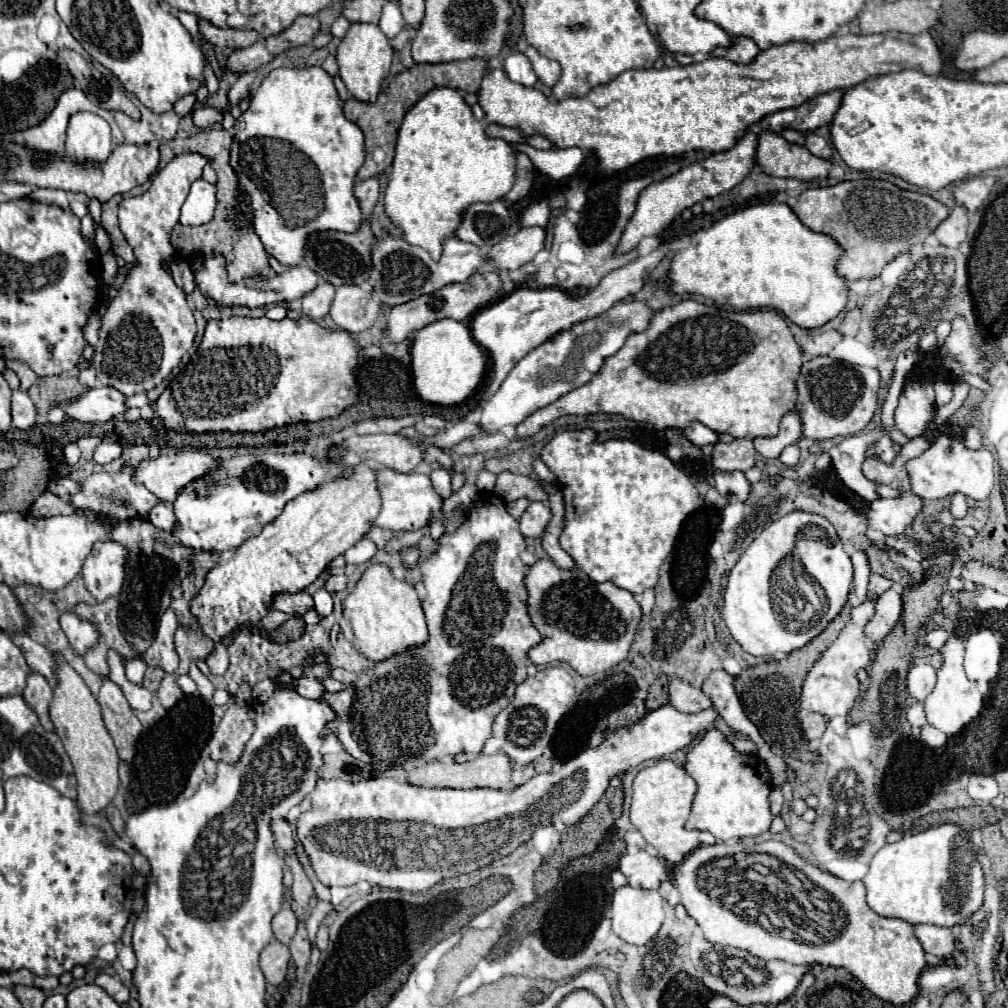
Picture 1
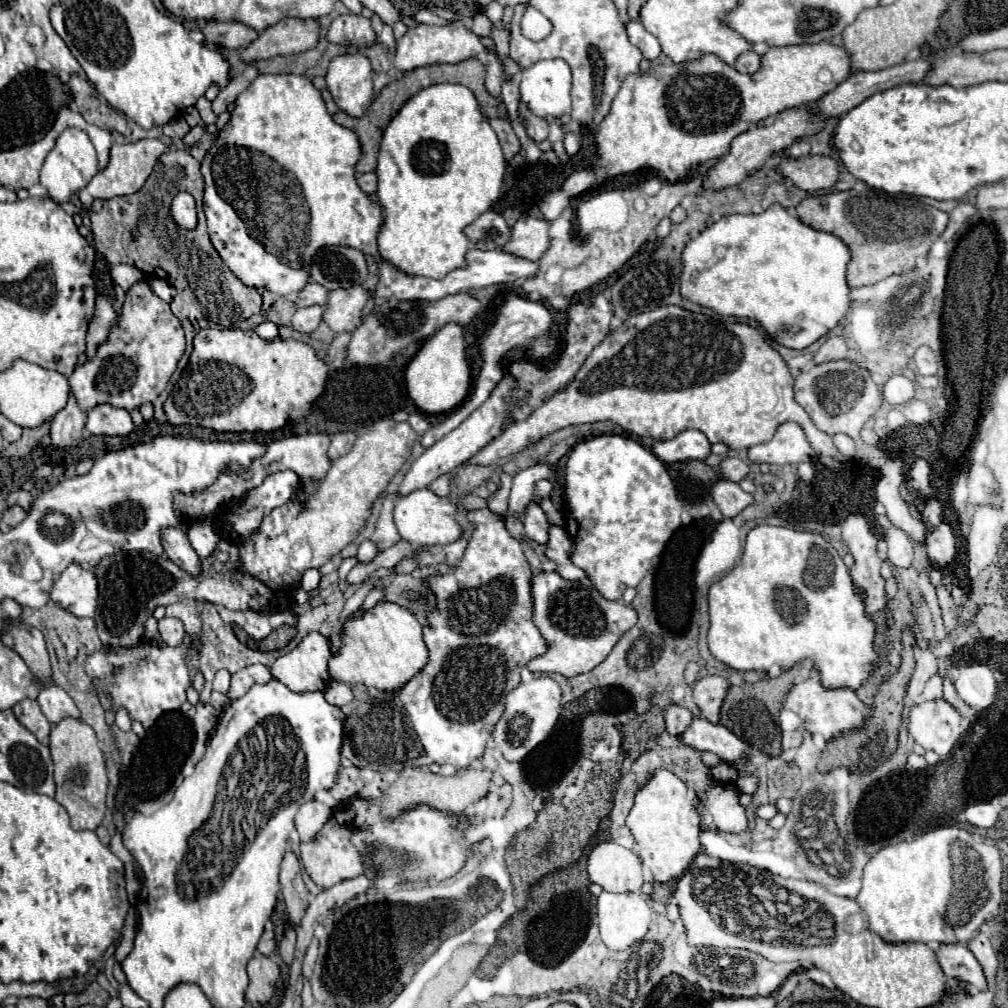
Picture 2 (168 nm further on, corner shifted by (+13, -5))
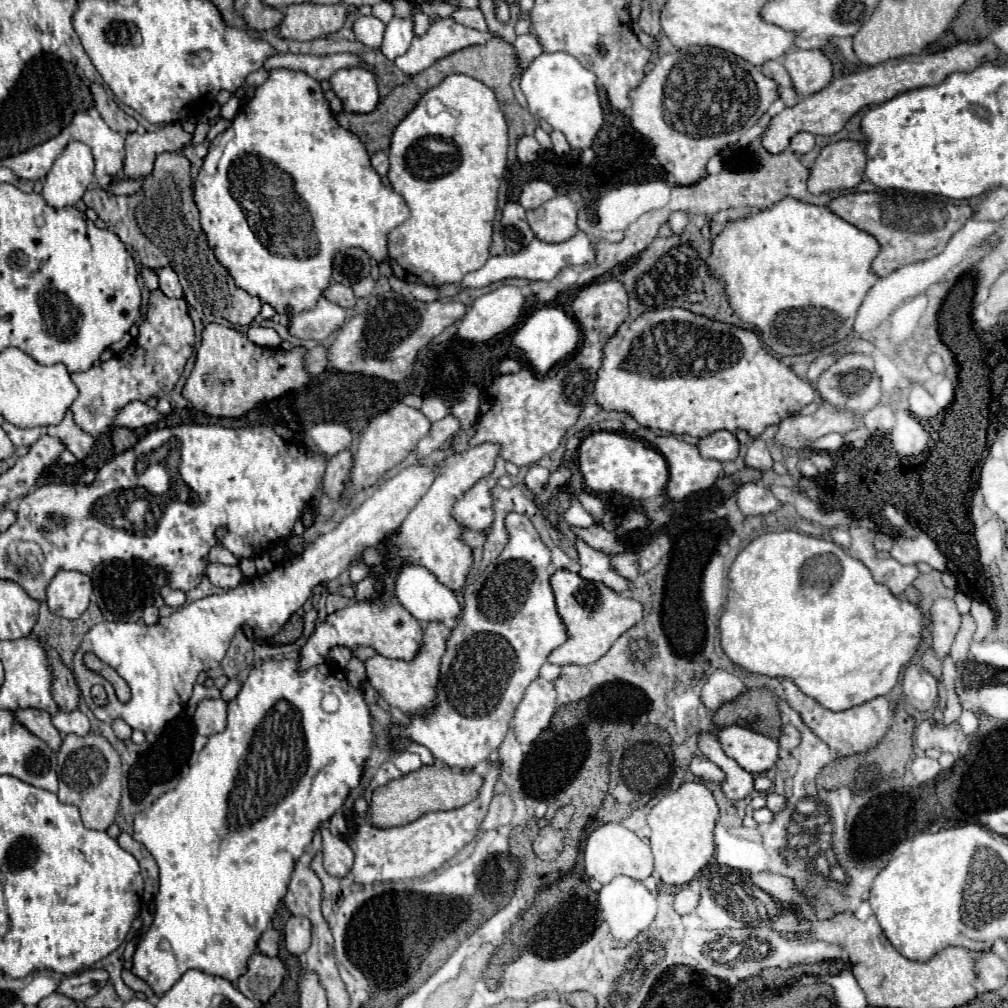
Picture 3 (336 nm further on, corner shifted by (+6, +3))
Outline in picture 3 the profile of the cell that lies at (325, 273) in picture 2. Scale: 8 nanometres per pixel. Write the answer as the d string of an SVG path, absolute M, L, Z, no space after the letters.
M348 248L334 258L334 280L340 284L356 284L370 274L370 256L362 248Z

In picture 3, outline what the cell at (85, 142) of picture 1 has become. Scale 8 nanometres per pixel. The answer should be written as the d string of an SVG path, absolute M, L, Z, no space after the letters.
M68 144L64 156L56 160L52 172L48 172L42 198L52 208L74 206L92 182L92 152L84 144Z

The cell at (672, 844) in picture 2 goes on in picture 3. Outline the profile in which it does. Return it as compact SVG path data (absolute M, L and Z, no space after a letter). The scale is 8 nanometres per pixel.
M686 782L676 792L664 794L660 798L660 802L650 810L648 826L652 830L650 846L652 846L652 852L654 852L654 870L658 872L660 880L664 884L688 884L700 874L700 870L706 864L712 862L716 818L718 818L718 804L716 804L712 792L704 784L694 784L694 782Z

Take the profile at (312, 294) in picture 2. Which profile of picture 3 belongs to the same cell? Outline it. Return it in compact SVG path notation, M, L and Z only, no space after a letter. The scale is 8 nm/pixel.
M332 282L332 284L328 286L328 292L324 292L324 296L326 296L328 300L336 302L336 304L342 306L342 308L354 308L354 306L356 306L356 296L354 296L352 288L350 288L350 286L344 286L344 284Z

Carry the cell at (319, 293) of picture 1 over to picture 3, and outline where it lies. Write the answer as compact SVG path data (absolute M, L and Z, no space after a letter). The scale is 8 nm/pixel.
M320 298L312 312L302 312L290 318L288 332L302 340L326 340L346 320L346 310L332 304L328 298Z

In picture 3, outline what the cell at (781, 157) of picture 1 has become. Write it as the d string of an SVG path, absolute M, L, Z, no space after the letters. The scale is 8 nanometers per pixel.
M840 140L828 144L826 148L822 148L810 170L808 190L816 196L824 192L852 190L862 182L864 166L866 142Z

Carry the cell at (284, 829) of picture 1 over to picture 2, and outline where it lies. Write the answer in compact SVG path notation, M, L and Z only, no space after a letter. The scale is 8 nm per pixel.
M287 850L281 860L279 882L283 888L283 900L287 906L287 914L295 924L299 924L299 920L307 908L307 888L301 880L299 860L291 850Z

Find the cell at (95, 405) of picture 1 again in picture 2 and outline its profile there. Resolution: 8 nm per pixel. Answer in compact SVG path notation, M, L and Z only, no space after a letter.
M99 404L89 410L85 420L85 430L103 436L127 436L133 432L133 422L127 410L115 408L111 404Z

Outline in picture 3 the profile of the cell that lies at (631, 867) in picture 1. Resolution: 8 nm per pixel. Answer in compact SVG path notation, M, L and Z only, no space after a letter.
M602 824L588 838L584 846L584 870L588 878L608 884L614 876L624 874L634 880L646 880L652 874L652 850L632 830L622 824Z

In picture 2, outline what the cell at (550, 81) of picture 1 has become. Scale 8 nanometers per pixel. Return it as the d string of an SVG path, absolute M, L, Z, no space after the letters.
M541 60L521 72L521 100L535 116L553 114L557 124L569 122L571 70L565 60Z

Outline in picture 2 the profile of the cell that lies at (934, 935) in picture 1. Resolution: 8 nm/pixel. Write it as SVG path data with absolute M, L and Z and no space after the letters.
M939 944L937 946L937 964L941 966L947 978L959 978L961 982L971 984L977 990L985 990L987 982L983 970L971 950L965 944Z

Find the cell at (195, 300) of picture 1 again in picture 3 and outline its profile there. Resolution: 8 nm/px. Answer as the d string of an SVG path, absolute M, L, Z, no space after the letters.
M176 152L160 154L154 170L148 178L144 178L142 188L130 196L114 196L104 188L94 188L86 190L82 200L108 224L108 230L120 236L132 256L144 266L174 268L184 288L184 298L192 308L240 326L250 326L260 314L260 300L236 288L232 276L228 276L226 268L218 264L216 256L212 256L212 250L208 248L198 222L198 210L192 200L190 162L184 156Z

